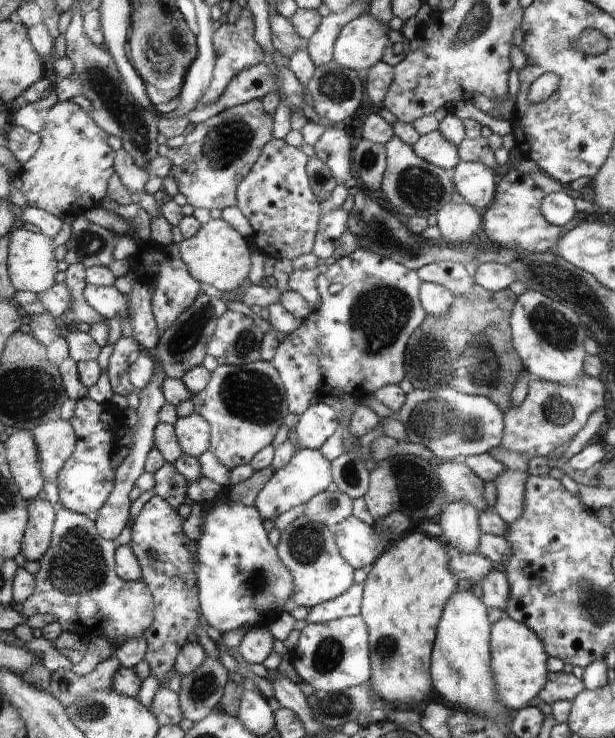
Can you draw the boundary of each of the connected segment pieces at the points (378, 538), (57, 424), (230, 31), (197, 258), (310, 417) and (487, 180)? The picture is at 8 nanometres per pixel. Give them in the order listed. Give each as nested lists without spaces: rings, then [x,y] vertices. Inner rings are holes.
[[[354,515],[332,526],[332,529],[339,552],[352,568],[368,570],[389,545],[389,539],[383,532],[378,534],[373,525],[360,521]]]
[[[52,420],[48,424],[41,424],[32,430],[35,433],[36,444],[39,445],[39,457],[43,461],[43,471],[48,479],[54,478],[72,456],[77,441],[74,429],[65,420]]]
[[[248,6],[242,9],[242,13],[235,24],[226,23],[216,25],[213,34],[213,49],[215,64],[208,90],[206,90],[204,96],[202,96],[201,104],[204,106],[208,106],[208,104],[212,104],[214,100],[218,99],[226,90],[227,85],[231,83],[240,72],[243,72],[246,68],[256,66],[256,64],[260,64],[260,62],[264,60],[264,52],[262,52],[262,48],[258,46],[258,42],[254,40],[254,16],[252,16],[252,12]]]
[[[210,219],[201,224],[200,230],[192,237],[179,243],[181,259],[188,267],[194,280],[206,282],[220,292],[234,292],[243,287],[250,272],[250,248],[246,240],[223,219]]]
[[[318,401],[299,417],[295,425],[295,440],[302,449],[319,450],[338,426],[338,414],[330,406]]]
[[[461,161],[453,168],[452,182],[464,200],[474,208],[485,210],[495,200],[494,174],[486,164]]]

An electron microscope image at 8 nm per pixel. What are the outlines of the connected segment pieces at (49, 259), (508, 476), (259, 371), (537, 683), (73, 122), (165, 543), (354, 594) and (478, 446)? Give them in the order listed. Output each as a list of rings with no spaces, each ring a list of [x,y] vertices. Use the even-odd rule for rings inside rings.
[[[19,224],[10,233],[8,272],[12,286],[16,291],[30,291],[42,295],[54,284],[54,276],[56,276],[56,260],[54,260],[52,240],[43,232],[28,230]]]
[[[505,467],[502,474],[498,474],[494,480],[496,502],[492,507],[507,525],[514,524],[524,512],[525,484],[528,477],[526,470],[510,470]]]
[[[255,360],[242,365],[218,365],[218,368],[211,372],[211,380],[207,387],[202,392],[193,394],[191,401],[195,413],[203,416],[211,425],[210,450],[226,470],[250,463],[263,448],[270,446],[276,432],[283,426],[284,417],[290,412],[283,379],[275,366],[265,360]]]
[[[502,617],[491,627],[492,656],[496,656],[496,680],[500,680],[500,702],[506,709],[520,710],[543,691],[548,680],[547,649],[528,625]]]
[[[58,102],[43,112],[44,128],[40,130],[40,148],[36,155],[23,164],[18,176],[22,180],[22,188],[19,190],[24,194],[27,204],[34,208],[44,209],[52,213],[52,216],[78,215],[84,210],[96,208],[101,204],[102,198],[108,195],[107,185],[114,174],[112,160],[114,152],[106,142],[106,132],[95,123],[82,108],[73,102]]]
[[[155,495],[142,507],[134,521],[129,542],[142,568],[142,579],[153,596],[154,622],[143,632],[147,646],[146,664],[160,683],[168,681],[175,668],[175,660],[188,642],[197,641],[196,628],[202,626],[200,596],[196,578],[196,559],[189,544],[192,540],[182,531],[184,519],[166,500]]]
[[[357,582],[342,596],[310,608],[306,621],[312,624],[324,624],[342,617],[356,616],[360,612],[362,595],[363,585]]]
[[[450,387],[436,392],[412,390],[406,395],[398,419],[406,427],[406,441],[426,446],[438,462],[489,453],[501,444],[504,430],[503,412],[492,400],[482,395],[467,395]]]

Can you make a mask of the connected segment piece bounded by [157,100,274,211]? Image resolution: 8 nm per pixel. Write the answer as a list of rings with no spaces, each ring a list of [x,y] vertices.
[[[260,100],[238,104],[198,123],[178,150],[158,145],[157,154],[171,160],[169,175],[178,182],[179,192],[186,196],[188,204],[222,211],[228,206],[237,206],[236,186],[250,172],[262,154],[262,147],[272,138],[272,120]]]

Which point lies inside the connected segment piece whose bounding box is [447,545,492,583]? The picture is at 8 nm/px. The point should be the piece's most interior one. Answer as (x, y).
(473, 566)

